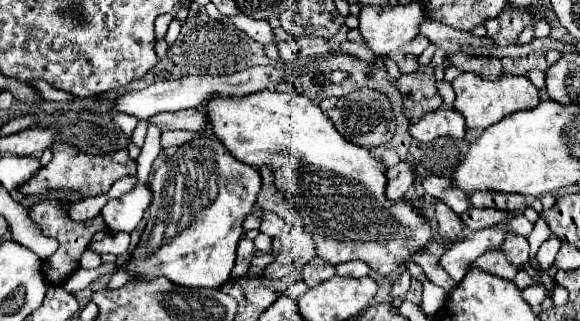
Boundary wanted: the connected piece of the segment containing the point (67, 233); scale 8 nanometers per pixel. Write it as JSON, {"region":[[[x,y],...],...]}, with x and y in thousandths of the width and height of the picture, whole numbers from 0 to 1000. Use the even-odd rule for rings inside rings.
{"region":[[[76,623],[76,629],[66,629],[62,642],[52,648],[52,679],[55,679],[55,692],[72,717],[72,729],[79,729],[79,735],[100,748],[100,779],[97,779],[86,804],[76,810],[76,835],[72,835],[79,879],[90,885],[90,891],[110,885],[114,866],[138,829],[138,798],[141,798],[141,785],[148,779],[148,766],[155,760],[159,729],[169,723],[169,717],[183,717],[183,698],[172,673],[162,679],[162,692],[155,692],[155,698],[145,698],[145,692],[141,692],[141,698],[128,698],[128,692],[114,673],[114,660],[110,660],[103,623]]]}

